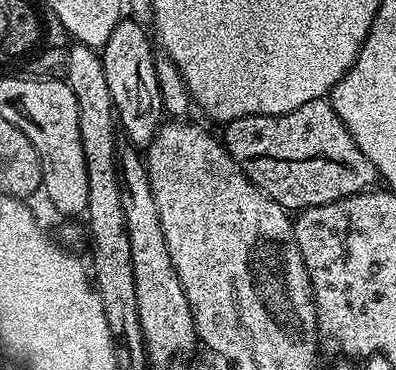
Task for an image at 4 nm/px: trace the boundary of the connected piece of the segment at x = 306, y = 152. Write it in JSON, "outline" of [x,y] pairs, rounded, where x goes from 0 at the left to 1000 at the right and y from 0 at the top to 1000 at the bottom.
{"outline":[[[823,265],[768,276],[768,286],[705,314],[596,319],[578,327],[568,346],[566,397],[573,422],[619,465],[624,481],[646,505],[672,522],[679,538],[725,568],[760,568],[763,546],[778,546],[778,541],[722,541],[722,524],[712,524],[712,503],[677,492],[677,459],[672,459],[672,449],[662,449],[662,427],[672,427],[672,422],[657,422],[657,416],[682,416],[682,422],[702,416],[702,422],[717,422],[722,438],[737,438],[737,432],[838,432],[838,438],[859,438],[859,443],[879,449],[879,457],[884,449],[904,454],[909,443],[929,454],[932,432],[924,414],[912,411],[899,395],[889,362],[874,349],[871,330],[851,314],[843,289]]]}

